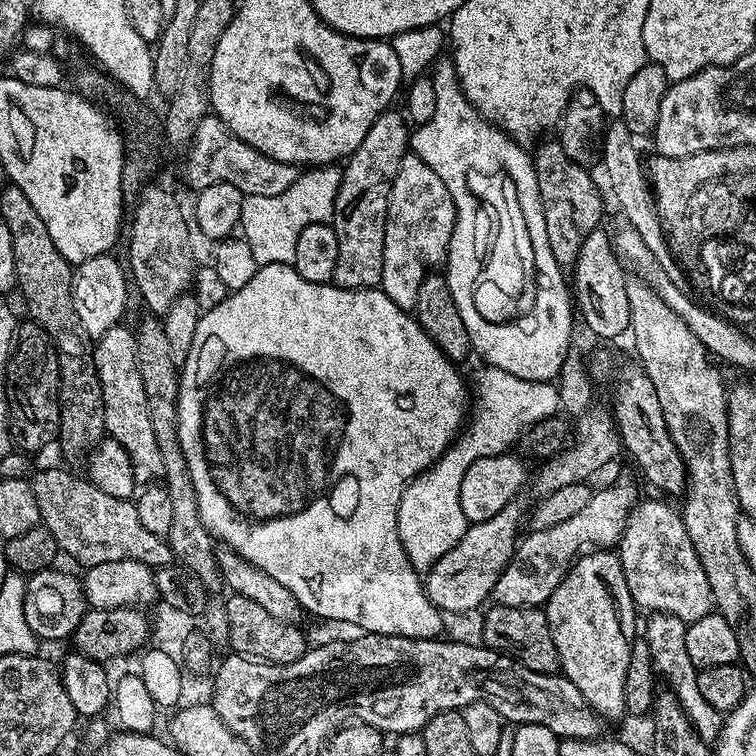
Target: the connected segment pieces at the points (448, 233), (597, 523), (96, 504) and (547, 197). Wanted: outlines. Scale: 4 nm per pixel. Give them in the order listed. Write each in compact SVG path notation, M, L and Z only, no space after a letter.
M405 154L398 166L394 186L388 195L388 213L384 227L382 278L380 291L385 292L394 306L415 309L418 286L424 277L448 259L448 243L454 232L456 207L446 190L446 182L422 162L422 158Z
M624 476L617 484L612 484L601 492L600 489L593 491L589 504L580 513L574 514L574 518L566 518L566 522L558 522L558 526L550 526L546 530L529 531L517 543L512 561L506 566L506 570L502 570L496 585L492 587L491 599L502 606L519 608L547 605L576 557L585 549L612 550L619 545L628 516L637 503L636 488L632 485L631 478Z
M63 467L44 468L33 471L30 477L30 483L33 488L34 498L38 498L38 510L43 527L54 534L58 542L61 553L72 560L77 560L83 566L101 564L102 562L122 562L123 560L133 560L142 562L149 566L171 565L174 557L172 548L165 537L158 534L150 534L146 526L138 518L138 510L131 499L116 498L113 495L106 494L98 486L92 484L91 480L76 476L71 476Z
M559 139L542 140L535 145L536 152L531 153L534 174L538 178L538 198L542 202L542 218L546 218L550 254L554 254L554 262L558 262L561 270L568 270L575 265L582 242L601 227L604 200L591 174L584 169L587 167L581 161L570 158Z

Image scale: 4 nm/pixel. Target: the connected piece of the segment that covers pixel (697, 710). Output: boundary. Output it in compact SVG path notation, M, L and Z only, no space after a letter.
M665 612L649 615L647 619L648 633L646 633L646 639L657 673L662 677L663 683L665 680L668 683L665 685L680 700L680 705L684 707L684 713L690 718L696 733L703 740L715 741L720 734L722 714L718 710L714 710L714 706L710 706L710 702L706 702L706 698L702 698L702 694L698 691L698 678L696 677L698 669L694 662L690 662L690 654L686 654L688 624L676 616L667 616Z

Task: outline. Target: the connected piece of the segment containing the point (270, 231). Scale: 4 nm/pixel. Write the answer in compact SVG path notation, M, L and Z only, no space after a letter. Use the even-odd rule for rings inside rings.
M339 163L321 164L301 171L294 186L282 194L273 194L270 198L245 198L238 228L254 253L257 265L292 264L294 246L298 246L298 234L302 234L302 230L311 224L327 224L331 221L341 182L342 168Z

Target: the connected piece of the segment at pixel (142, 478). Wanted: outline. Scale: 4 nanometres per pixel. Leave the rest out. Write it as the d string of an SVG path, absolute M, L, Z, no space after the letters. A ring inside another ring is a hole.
M124 327L111 328L106 330L106 334L99 336L92 349L92 360L96 364L98 382L102 386L105 433L126 450L133 463L136 483L143 486L159 481L164 470L161 451L158 450L153 423L150 422L150 413L147 410L142 377L138 372L136 334L131 327Z

